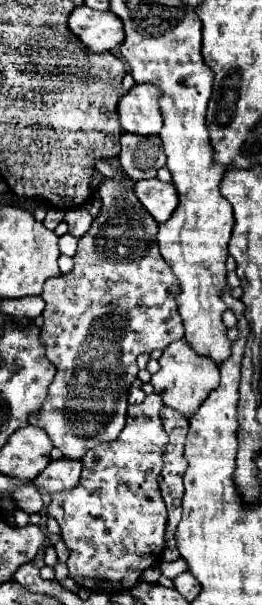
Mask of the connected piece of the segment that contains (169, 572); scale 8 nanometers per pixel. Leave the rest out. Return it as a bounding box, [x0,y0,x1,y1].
[160,559,188,579]

